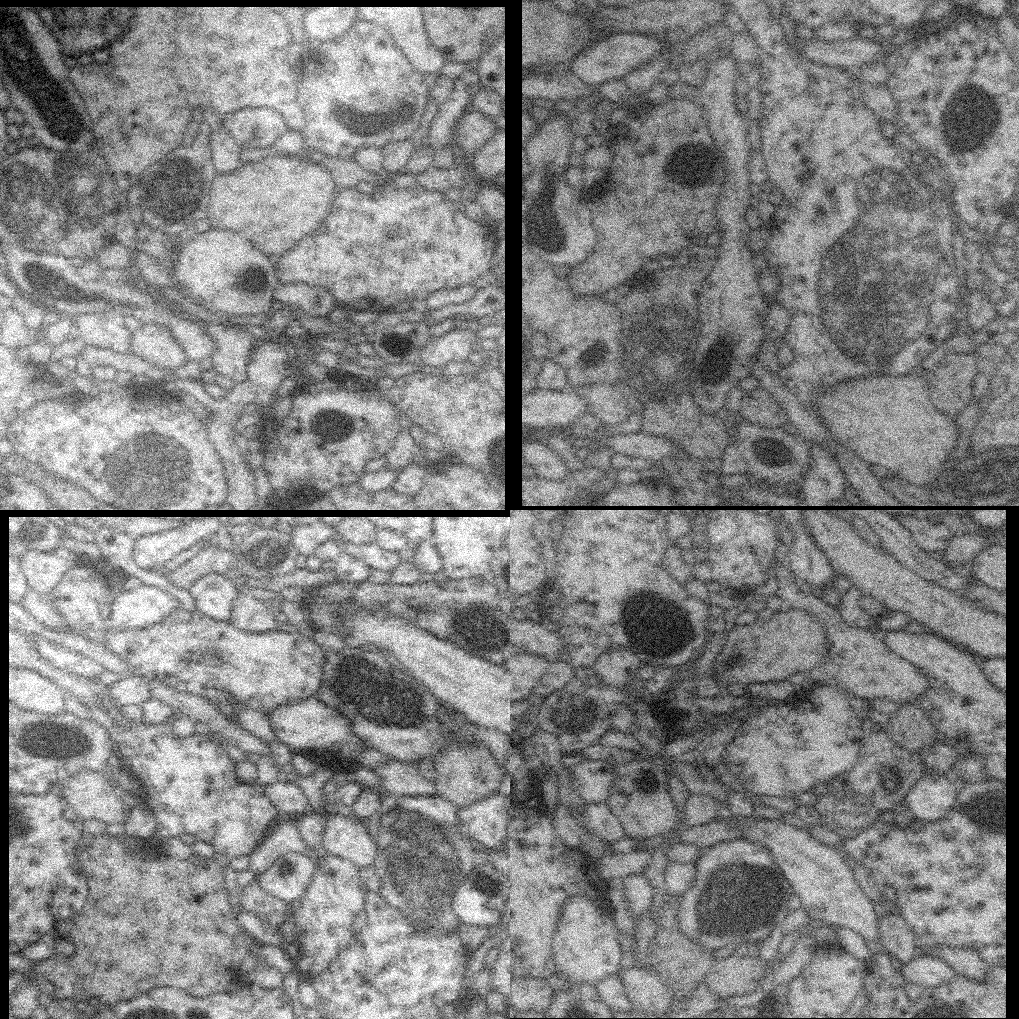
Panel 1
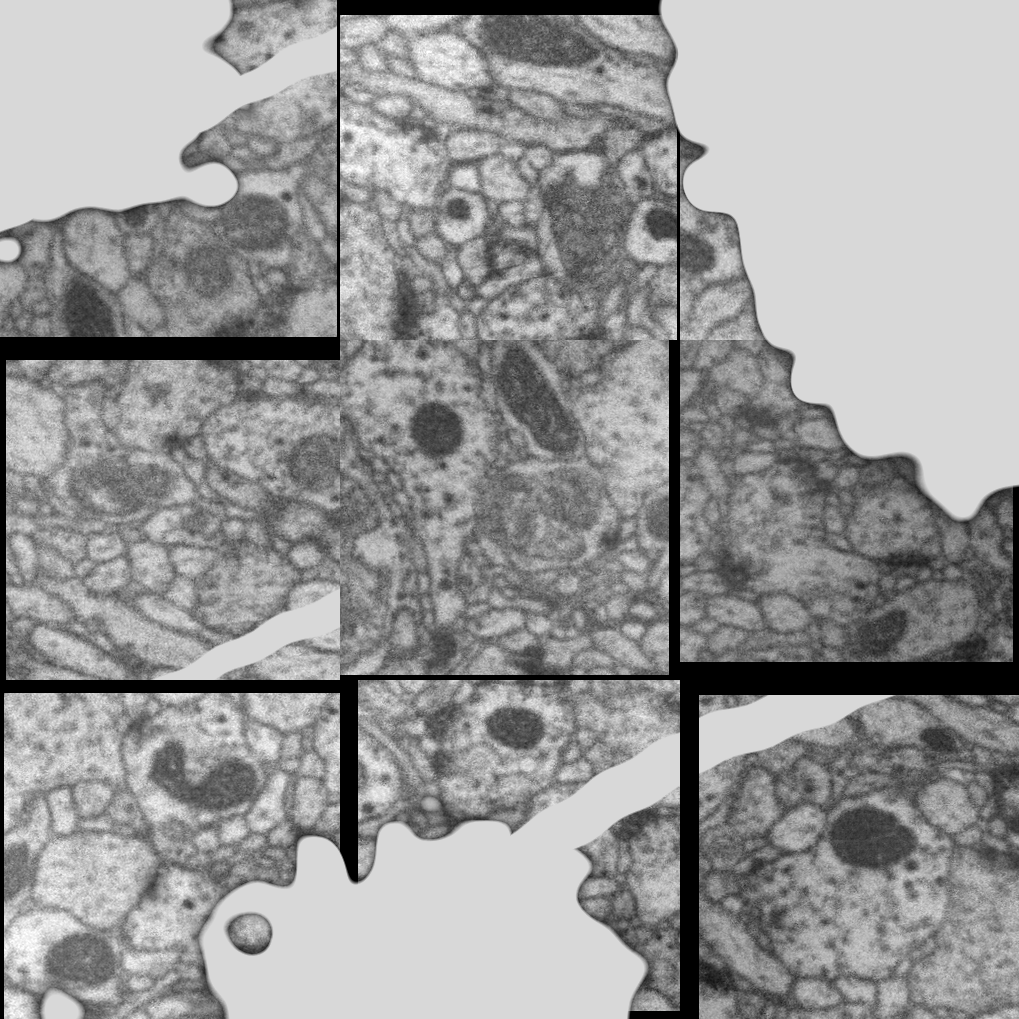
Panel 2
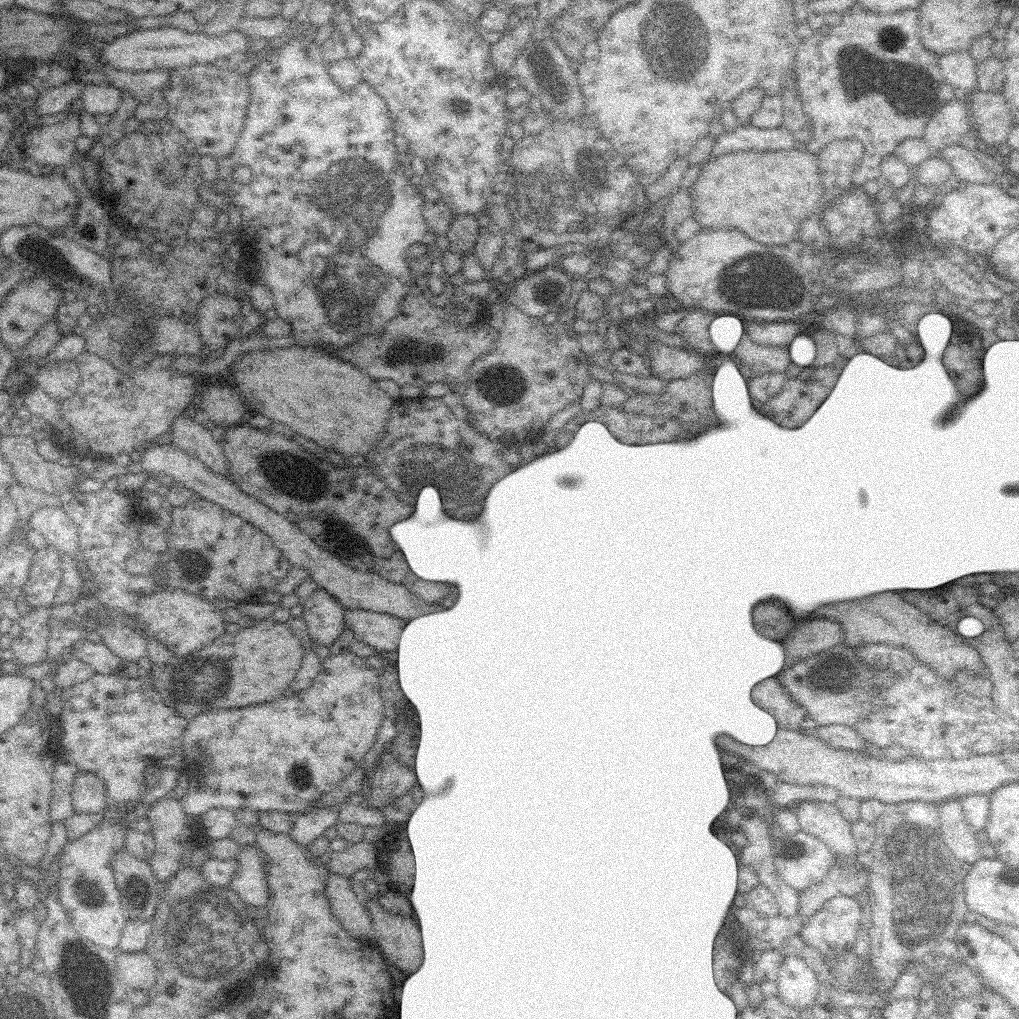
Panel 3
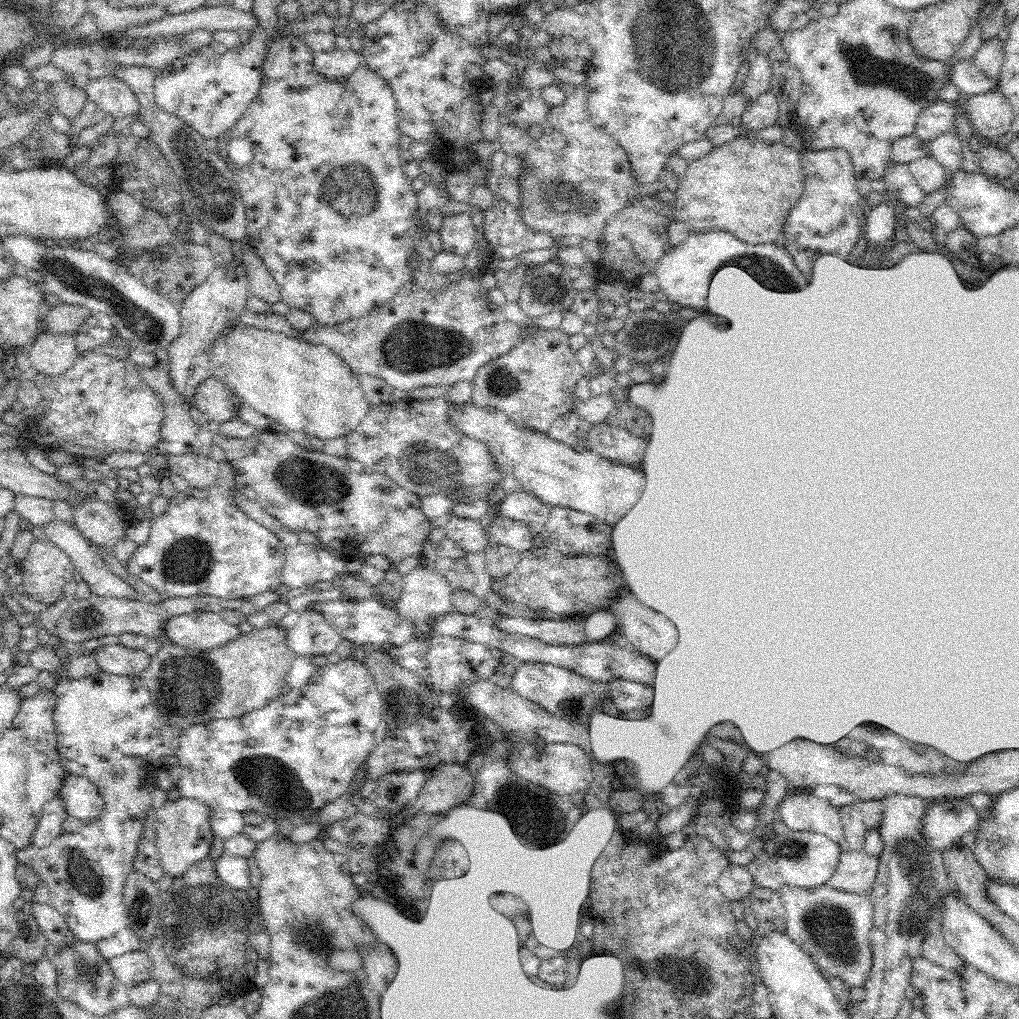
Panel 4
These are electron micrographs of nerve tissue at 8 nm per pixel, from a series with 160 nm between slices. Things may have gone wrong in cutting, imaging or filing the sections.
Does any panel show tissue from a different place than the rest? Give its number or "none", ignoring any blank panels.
none

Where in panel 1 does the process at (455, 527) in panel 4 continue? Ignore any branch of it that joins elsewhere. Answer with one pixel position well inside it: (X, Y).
(996, 566)

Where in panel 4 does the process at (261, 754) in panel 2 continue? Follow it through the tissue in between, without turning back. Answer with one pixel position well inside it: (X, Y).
(970, 81)

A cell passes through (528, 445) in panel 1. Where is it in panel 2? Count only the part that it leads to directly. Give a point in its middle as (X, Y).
(716, 484)

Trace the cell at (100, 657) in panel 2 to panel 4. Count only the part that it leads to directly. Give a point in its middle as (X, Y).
(364, 621)

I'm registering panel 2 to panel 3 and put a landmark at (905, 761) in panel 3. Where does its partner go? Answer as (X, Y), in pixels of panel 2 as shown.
(571, 113)

